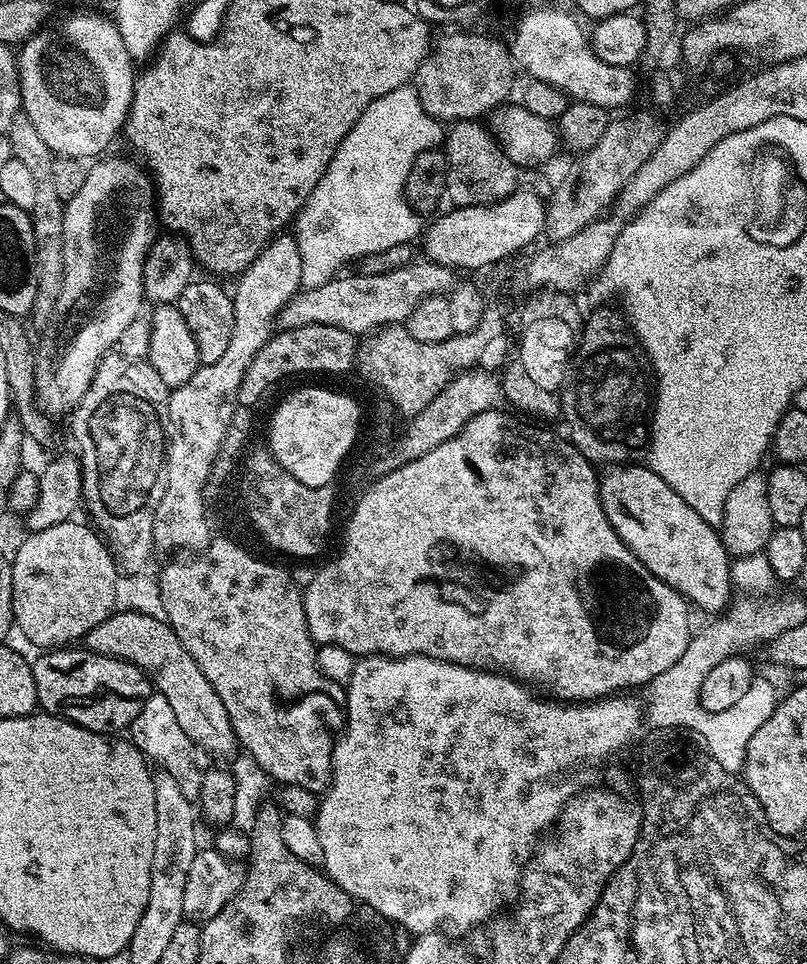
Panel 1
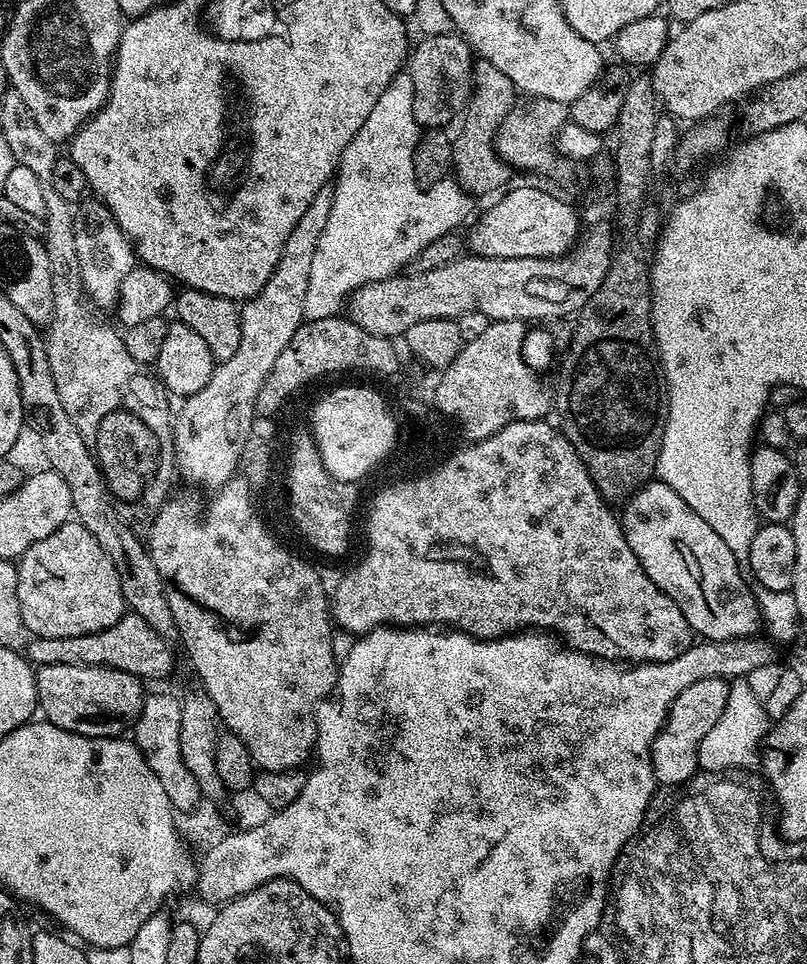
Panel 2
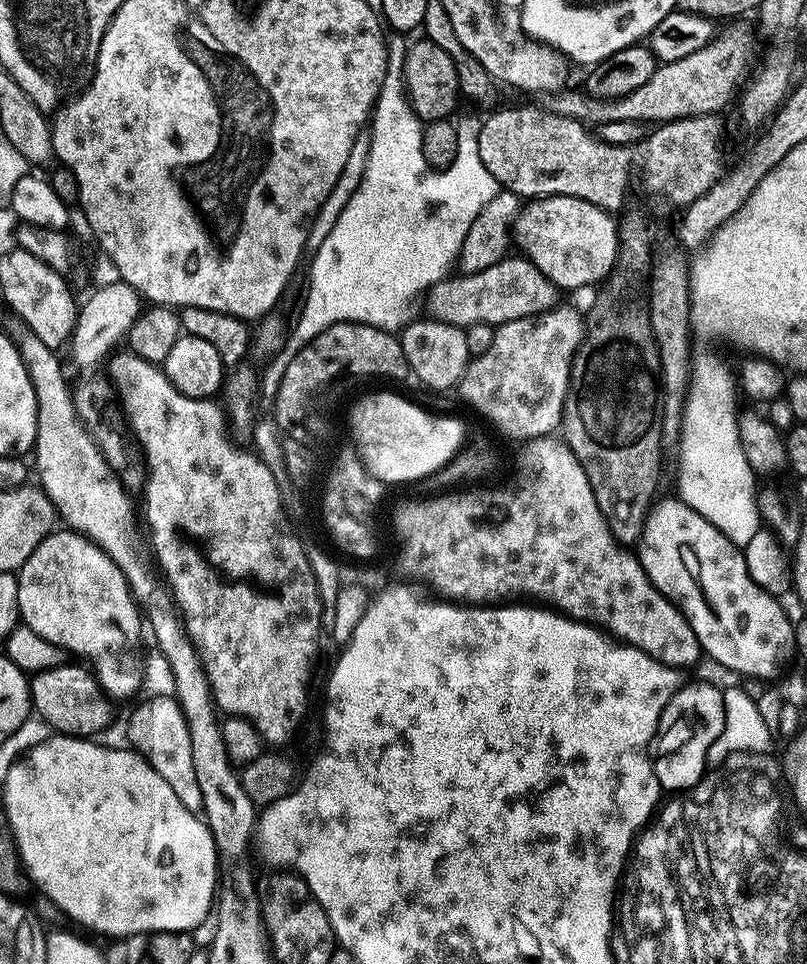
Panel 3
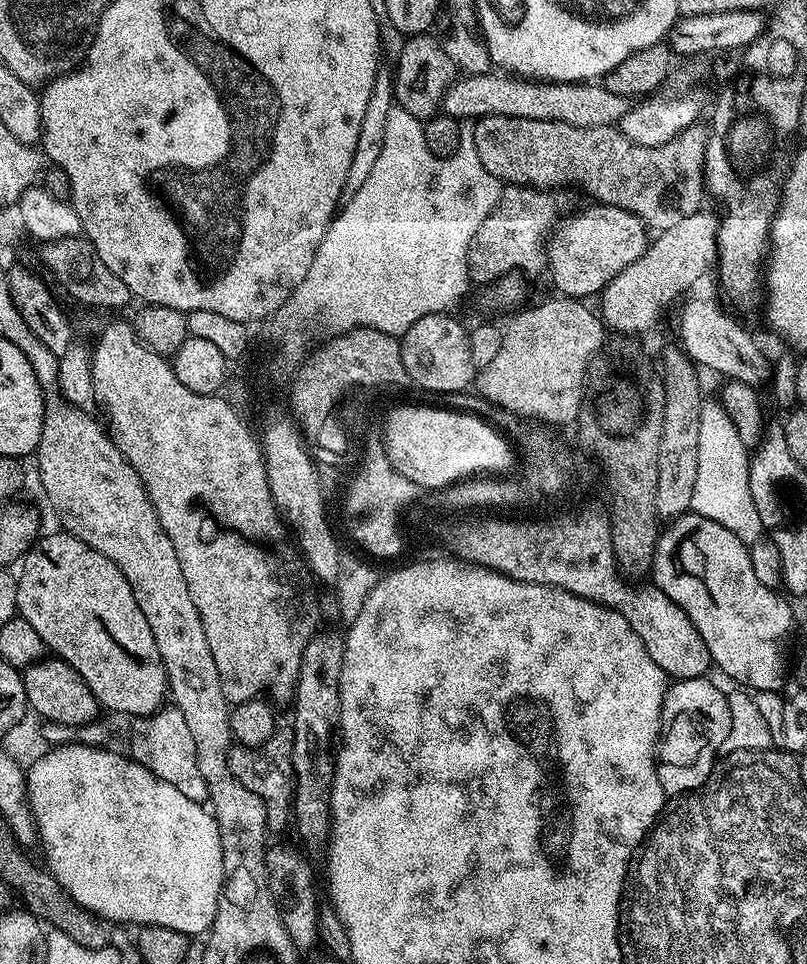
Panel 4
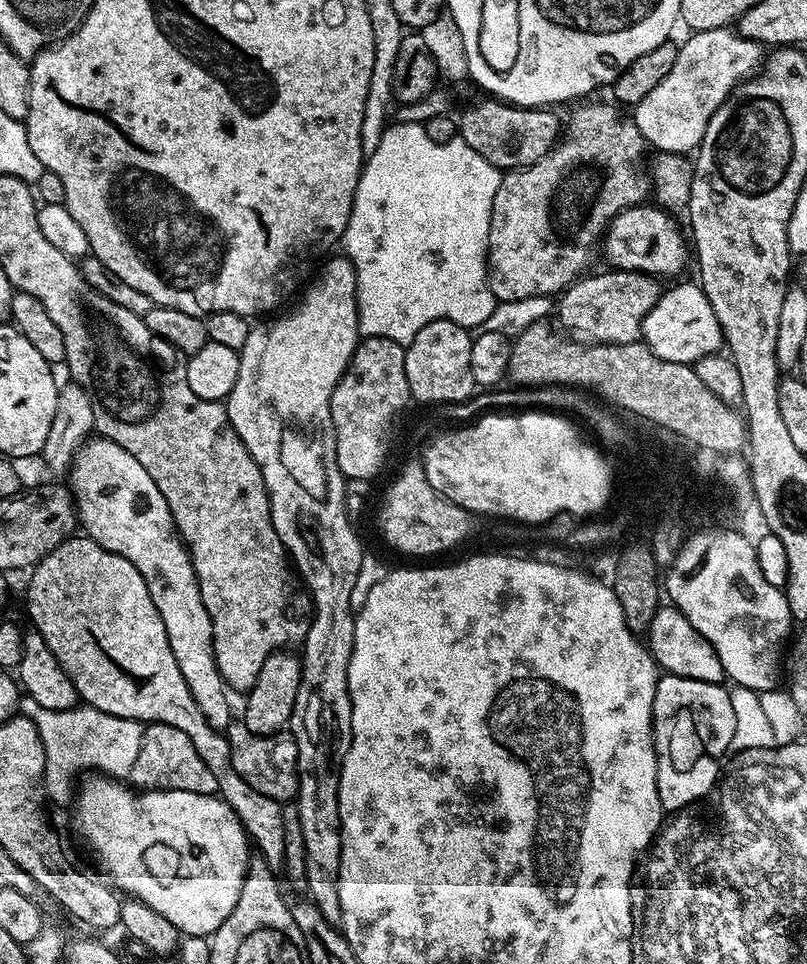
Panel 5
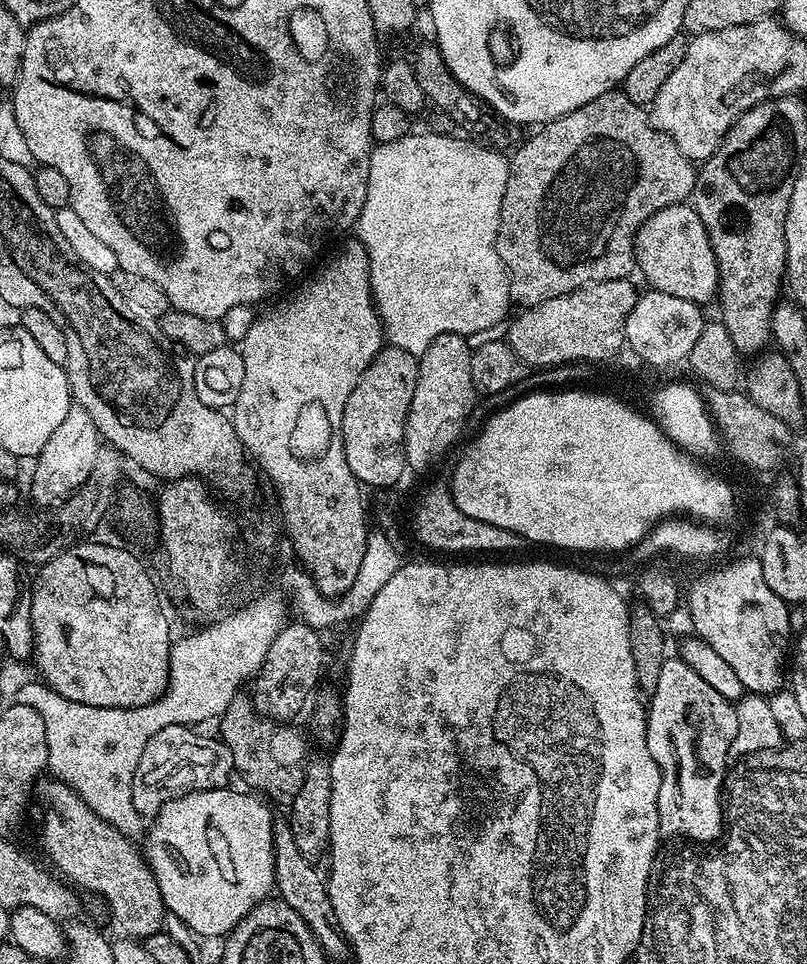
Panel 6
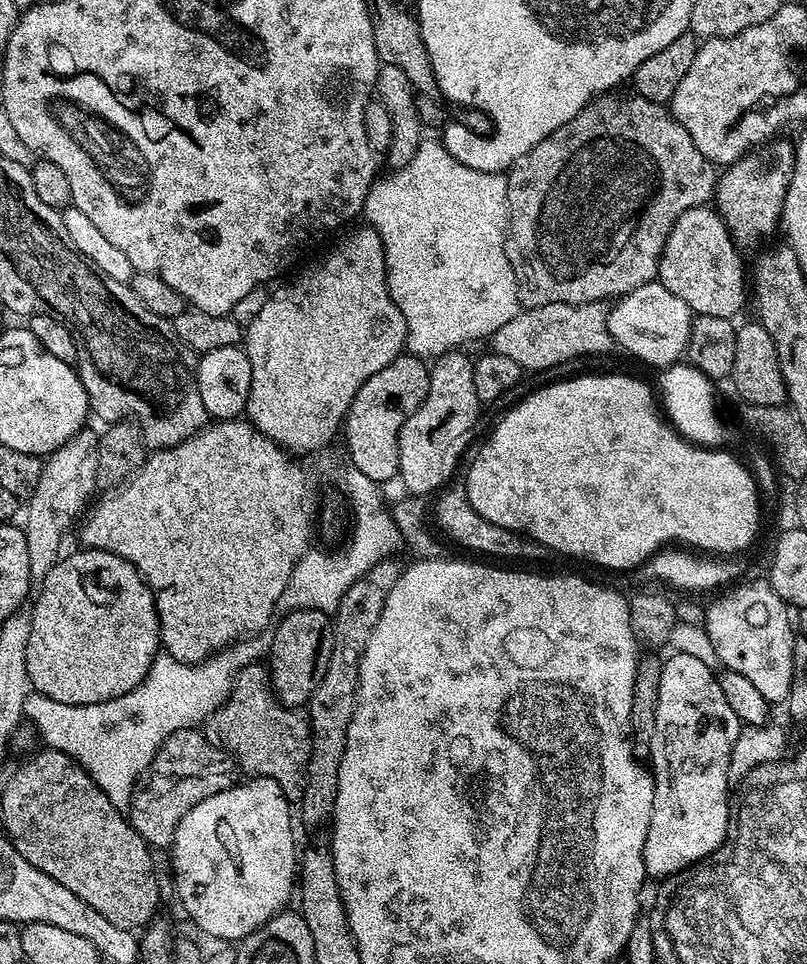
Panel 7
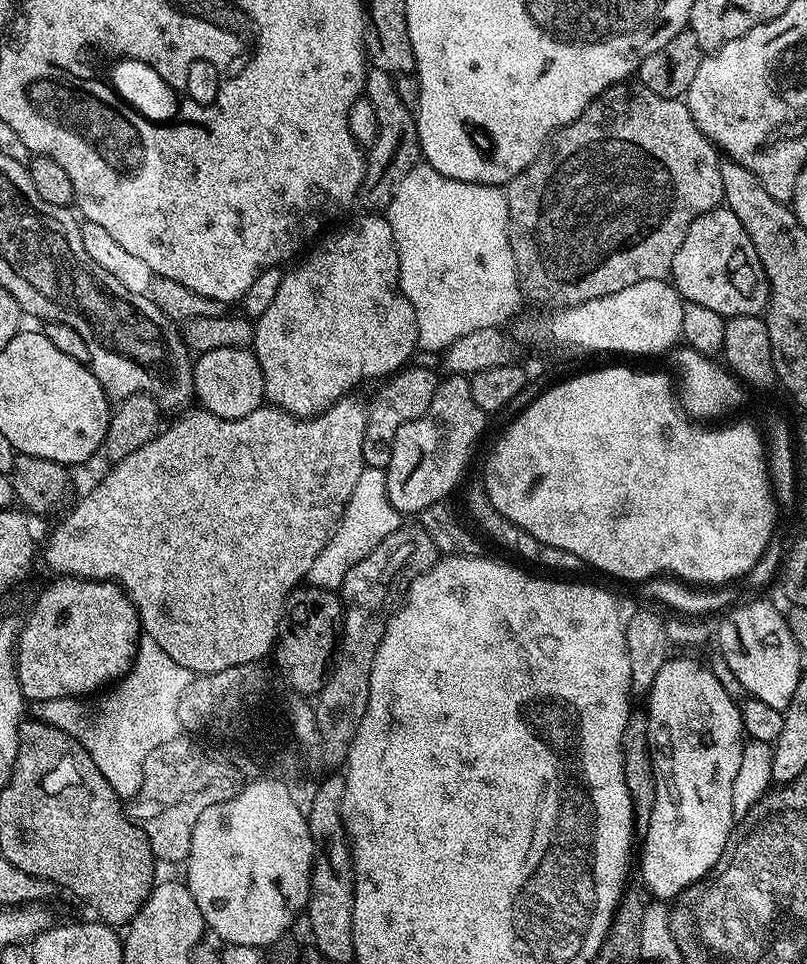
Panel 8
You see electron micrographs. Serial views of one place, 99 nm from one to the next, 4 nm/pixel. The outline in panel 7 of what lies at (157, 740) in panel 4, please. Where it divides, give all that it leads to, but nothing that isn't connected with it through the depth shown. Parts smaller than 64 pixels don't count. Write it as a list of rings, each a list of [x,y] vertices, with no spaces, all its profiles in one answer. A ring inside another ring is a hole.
[[[192,726],[180,728],[173,736],[166,738],[151,762],[151,772],[153,780],[148,784],[148,801],[140,812],[139,827],[144,839],[152,846],[156,846],[163,836],[164,839],[171,837],[174,831],[172,823],[179,820],[187,809],[207,796],[233,787],[238,780],[236,760],[223,749],[215,748],[204,737],[203,731]]]

